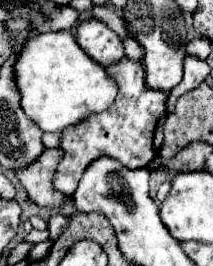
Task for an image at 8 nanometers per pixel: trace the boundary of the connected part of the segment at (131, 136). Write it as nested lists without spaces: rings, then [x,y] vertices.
[[[124,57],[120,63],[116,63],[116,67],[108,67],[108,75],[118,83],[118,95],[114,103],[106,111],[100,111],[72,127],[66,127],[60,135],[60,149],[64,151],[64,155],[56,167],[52,185],[68,197],[74,195],[80,177],[94,159],[112,157],[126,169],[140,169],[158,155],[158,141],[162,143],[162,125],[168,115],[168,93],[154,91],[146,85],[142,59],[132,61]]]

